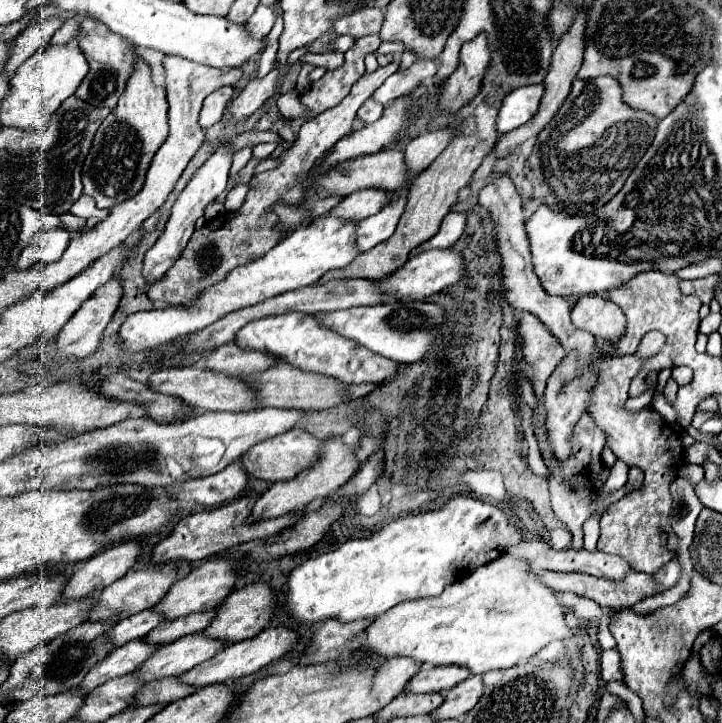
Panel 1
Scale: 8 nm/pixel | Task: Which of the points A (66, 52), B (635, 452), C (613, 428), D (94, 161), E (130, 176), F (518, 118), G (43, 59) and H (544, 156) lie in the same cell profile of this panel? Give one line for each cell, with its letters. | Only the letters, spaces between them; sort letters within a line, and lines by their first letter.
A G
B C
D E
F
H

